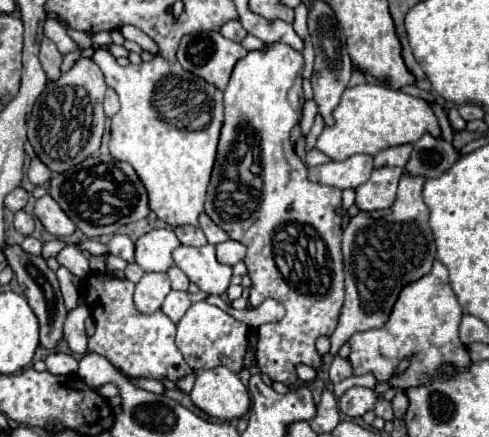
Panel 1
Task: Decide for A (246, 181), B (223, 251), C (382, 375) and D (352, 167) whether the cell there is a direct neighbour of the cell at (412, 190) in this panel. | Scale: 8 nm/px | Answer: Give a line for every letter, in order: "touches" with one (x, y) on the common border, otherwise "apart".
A: touches (344, 282)
B: apart
C: touches (394, 302)
D: apart

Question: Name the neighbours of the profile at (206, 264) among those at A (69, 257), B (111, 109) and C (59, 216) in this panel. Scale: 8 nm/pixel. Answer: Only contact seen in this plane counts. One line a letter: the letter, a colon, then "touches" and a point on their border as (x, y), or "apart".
A: apart
B: apart
C: apart

